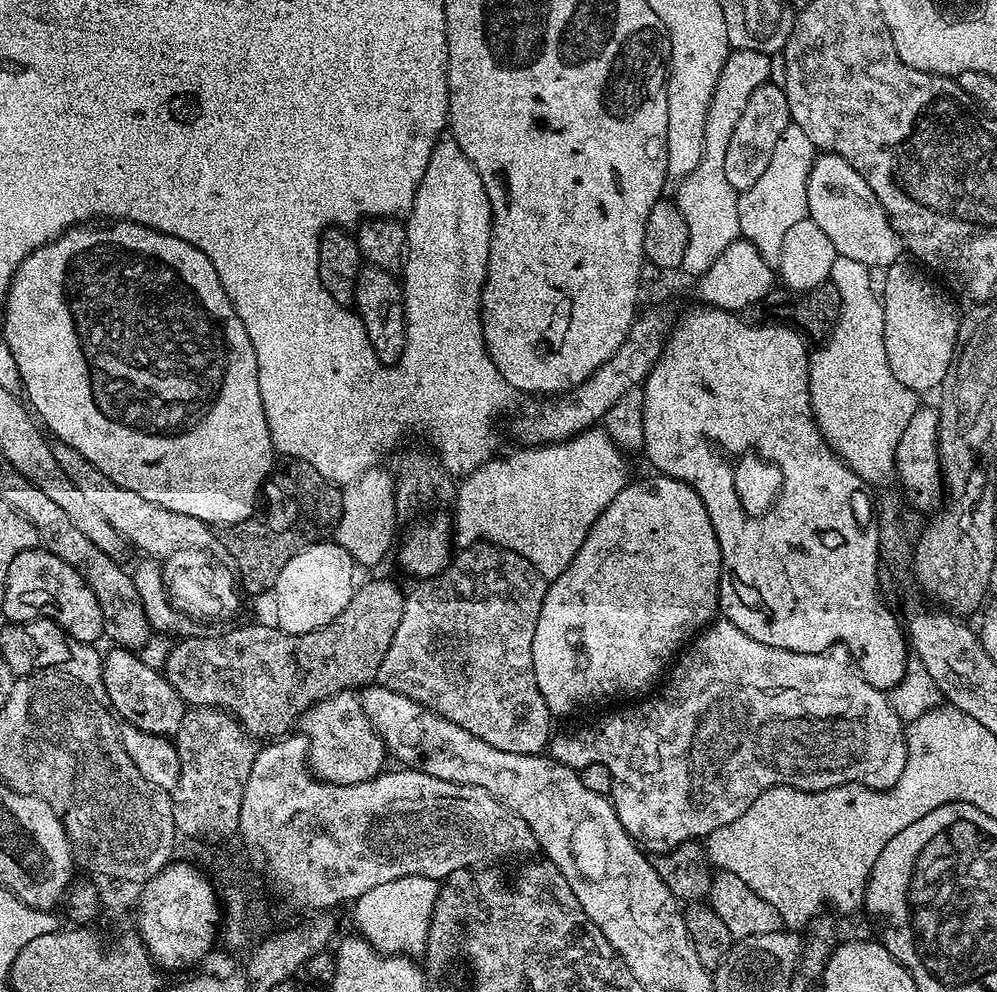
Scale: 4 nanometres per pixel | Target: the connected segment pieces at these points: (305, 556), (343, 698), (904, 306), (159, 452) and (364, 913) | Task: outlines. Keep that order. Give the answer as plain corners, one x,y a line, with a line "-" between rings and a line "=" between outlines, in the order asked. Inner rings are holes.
332,540
312,544
282,568
272,591
275,625
283,632
310,633
328,625
346,608
356,589
356,563
352,555
=
355,691
340,692
325,700
319,700
298,721
303,739
310,745
309,765
319,779
328,784
361,784
375,780
384,768
386,749
384,740
372,728
360,705
=
897,262
885,269
884,292
882,288
881,304
883,306
883,342
886,346
887,364
894,378
917,394
937,389
944,380
946,370
955,356
958,326
961,322
955,302
940,284
939,286
917,265
=
132,220
77,224
74,228
67,228
57,240
35,248
13,271
12,285
7,292
8,298
2,304
2,338
16,363
19,383
24,383
23,395
26,400
28,395
27,403
31,411
53,437
56,435
59,443
69,444
78,450
82,458
109,476
115,484
140,494
146,498
146,502
198,518
203,524
227,526
254,515
252,500
261,499
262,485
270,476
268,413
260,407
262,396
258,386
258,358
250,342
250,334
246,334
246,326
242,326
242,318
238,318
218,278
218,270
214,270
210,258
206,258
202,250
190,246
190,242
182,238
147,228
145,224
135,224
=
407,876
394,878
394,882
382,882
382,886
374,886
374,890
366,890
354,902
356,908
352,916
356,919
355,931
375,946
377,952
386,956
411,956
420,958
427,949
427,936
430,930
431,914
434,902
438,898
441,881
431,880
429,876

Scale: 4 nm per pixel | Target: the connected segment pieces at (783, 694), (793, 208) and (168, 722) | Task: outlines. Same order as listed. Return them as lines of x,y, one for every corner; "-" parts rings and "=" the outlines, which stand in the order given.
723,618
703,629
683,649
682,655
671,665
666,679
663,681
664,689
657,696
649,695
641,699
633,708
624,708
589,728
580,728
577,732
564,732
561,736
553,735
550,740
551,759
558,761
577,770
591,764
604,764
612,771
612,794
611,801
615,807
618,818
625,830
632,835
632,839
640,845
641,849
648,854
659,854
674,850
679,844
687,840
699,841
706,838
718,826
726,826
734,822
766,790
771,788
801,788
807,792
821,792
834,786
856,786
867,784
868,787
877,790
893,788
902,778
902,770
906,766
906,754
908,742
906,728
900,716
894,714
887,695
881,689
870,686
863,676
856,671
856,665
848,649
843,646
833,647
826,652
791,652
774,646
766,646
762,642
754,642
750,634
742,634
738,626
=
790,122
786,130
782,130
782,138
778,138
778,143
774,145
774,154
770,154
766,171
758,177
754,186
740,193
738,222
741,237
750,241
768,264
779,265
786,233
808,216
806,182
817,155
818,149
812,145
806,130
=
119,646
109,649
104,656
104,665
100,668
98,680
104,683
104,692
108,695
107,703
111,711
124,724
133,724
146,734
175,737
176,731
182,725
186,705
174,686
170,686
163,671
159,667
151,668
133,649

